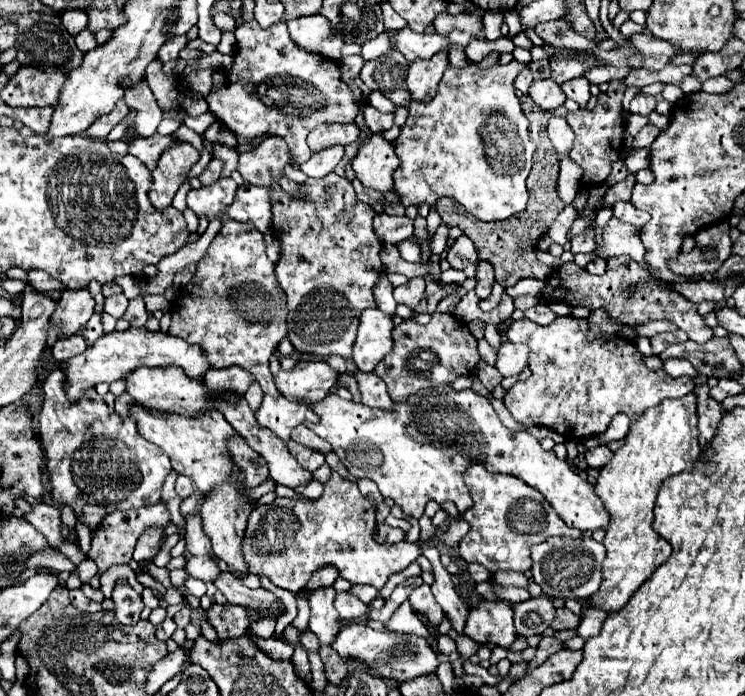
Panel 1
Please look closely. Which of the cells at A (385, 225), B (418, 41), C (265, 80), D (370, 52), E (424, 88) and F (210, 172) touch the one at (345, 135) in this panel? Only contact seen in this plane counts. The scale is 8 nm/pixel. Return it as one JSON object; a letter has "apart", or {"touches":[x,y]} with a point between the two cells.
{"A":"apart","B":"apart","C":{"touches":[322,124]},"D":"apart","E":"apart","F":"apart"}

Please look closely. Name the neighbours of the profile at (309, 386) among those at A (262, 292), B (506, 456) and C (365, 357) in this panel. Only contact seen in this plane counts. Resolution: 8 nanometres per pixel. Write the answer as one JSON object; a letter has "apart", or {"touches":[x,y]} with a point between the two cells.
{"A":{"touches":[284,396]},"B":{"touches":[322,400]},"C":"apart"}

